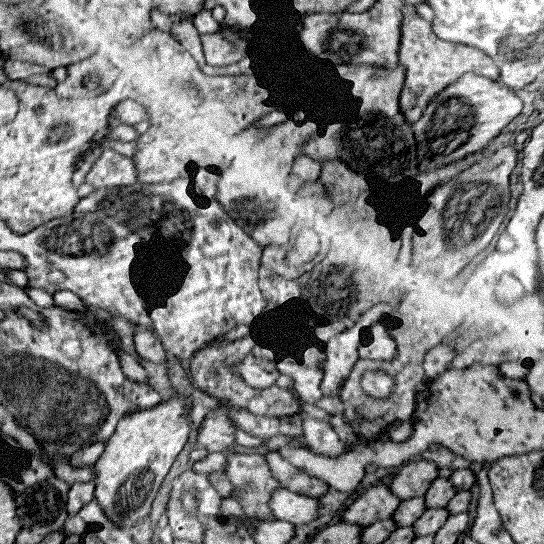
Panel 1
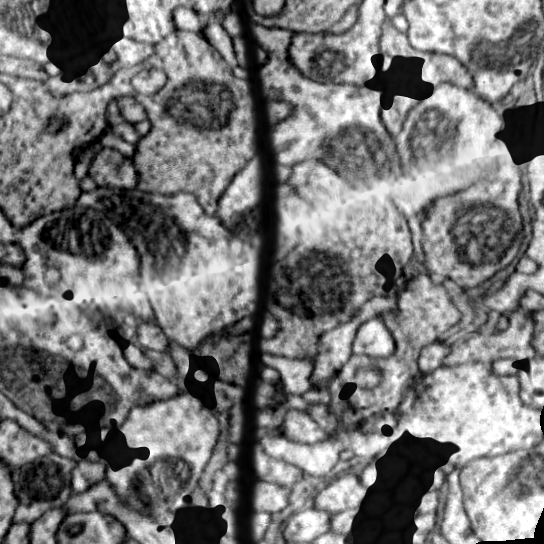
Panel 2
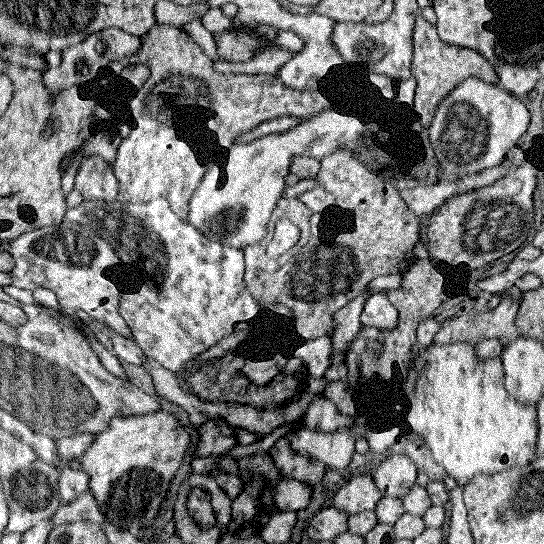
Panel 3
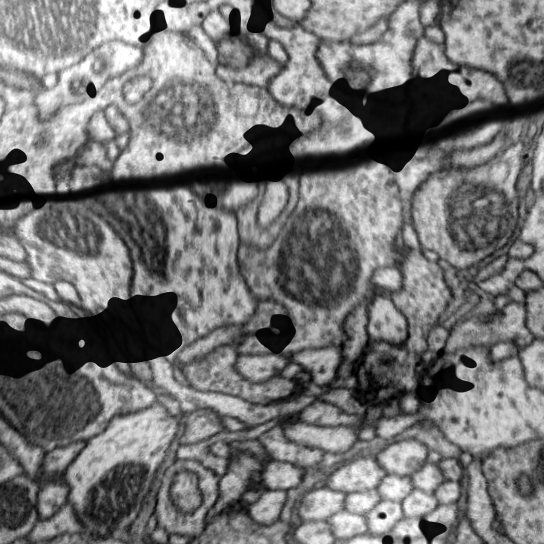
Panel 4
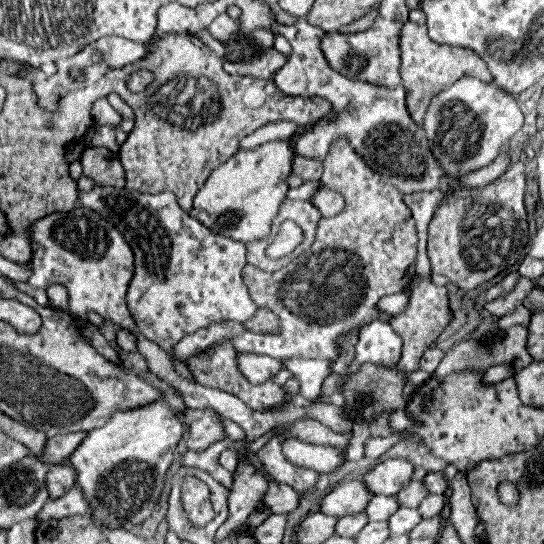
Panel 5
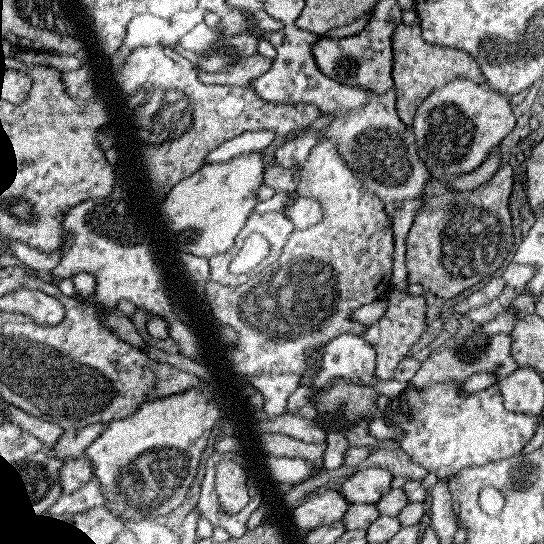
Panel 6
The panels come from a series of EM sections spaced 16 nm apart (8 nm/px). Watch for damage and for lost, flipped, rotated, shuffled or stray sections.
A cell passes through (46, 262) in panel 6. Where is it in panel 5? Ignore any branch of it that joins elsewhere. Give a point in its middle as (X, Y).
(17, 273)

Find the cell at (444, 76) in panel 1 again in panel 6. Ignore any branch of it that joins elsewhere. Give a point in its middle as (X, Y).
(419, 70)

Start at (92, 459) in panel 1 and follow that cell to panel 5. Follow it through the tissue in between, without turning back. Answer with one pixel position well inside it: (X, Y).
(59, 448)

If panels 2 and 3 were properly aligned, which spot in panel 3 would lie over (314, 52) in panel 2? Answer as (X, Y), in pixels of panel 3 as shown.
(355, 40)

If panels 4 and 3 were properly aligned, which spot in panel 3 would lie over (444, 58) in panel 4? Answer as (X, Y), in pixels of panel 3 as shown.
(436, 36)

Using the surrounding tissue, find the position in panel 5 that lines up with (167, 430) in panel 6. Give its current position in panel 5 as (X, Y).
(137, 442)

